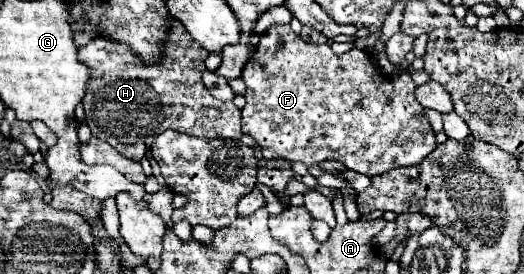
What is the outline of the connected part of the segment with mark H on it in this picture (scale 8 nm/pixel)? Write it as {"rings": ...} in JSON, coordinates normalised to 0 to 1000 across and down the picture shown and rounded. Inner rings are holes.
{"rings":[[[321,62],[324,113],[309,179],[309,208],[294,237],[271,230],[240,157],[218,157],[195,128],[160,164],[149,193],[156,230],[172,237],[172,303],[160,347],[164,449],[176,493],[206,515],[221,551],[248,580],[271,580],[290,536],[294,507],[317,478],[332,471],[370,500],[427,500],[458,507],[458,398],[447,376],[424,376],[401,347],[385,303],[385,259],[397,186],[374,157],[359,113],[332,62]],[[366,398],[366,427],[351,449],[363,464],[344,464],[344,427],[351,405]]]}

